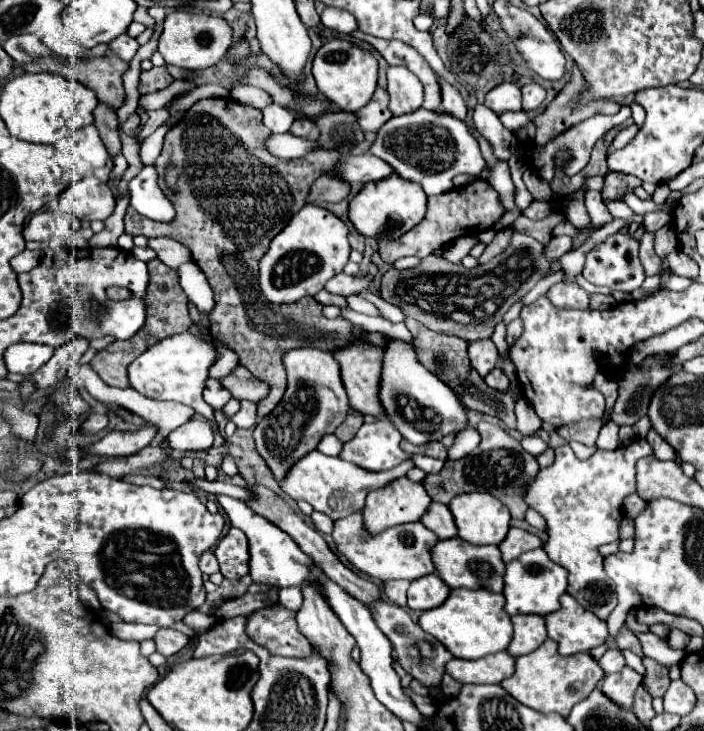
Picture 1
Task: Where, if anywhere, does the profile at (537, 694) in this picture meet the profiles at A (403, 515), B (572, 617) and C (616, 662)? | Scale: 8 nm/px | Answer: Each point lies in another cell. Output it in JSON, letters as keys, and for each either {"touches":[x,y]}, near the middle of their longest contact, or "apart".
{"A":"apart","B":{"touches":[562,654]},"C":{"touches":[601,668]}}

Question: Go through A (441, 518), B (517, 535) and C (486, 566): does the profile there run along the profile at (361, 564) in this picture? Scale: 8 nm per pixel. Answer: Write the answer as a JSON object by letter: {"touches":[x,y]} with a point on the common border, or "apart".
{"A":{"touches":[429,530]},"B":"apart","C":{"touches":[431,556]}}

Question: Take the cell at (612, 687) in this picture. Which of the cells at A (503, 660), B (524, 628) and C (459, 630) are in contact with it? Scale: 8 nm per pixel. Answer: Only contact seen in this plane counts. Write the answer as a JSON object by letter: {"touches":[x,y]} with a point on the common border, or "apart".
{"A":"apart","B":"apart","C":"apart"}

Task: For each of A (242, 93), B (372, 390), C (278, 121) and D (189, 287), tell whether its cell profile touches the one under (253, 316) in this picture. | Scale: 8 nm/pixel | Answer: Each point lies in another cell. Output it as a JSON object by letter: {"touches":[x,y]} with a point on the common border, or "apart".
{"A":{"touches":[245,103]},"B":{"touches":[359,341]},"C":{"touches":[264,124]},"D":{"touches":[209,284]}}

